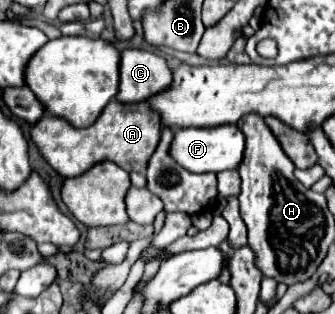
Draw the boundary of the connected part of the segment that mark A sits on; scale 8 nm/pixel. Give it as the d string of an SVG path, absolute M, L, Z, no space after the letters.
M111 100L97 118L97 122L89 128L77 130L69 122L59 120L57 116L43 116L39 122L31 126L29 136L41 152L41 156L57 174L65 178L75 178L101 160L111 160L127 172L143 172L153 150L157 148L159 130L159 114L153 112L147 102L121 104L117 100Z

